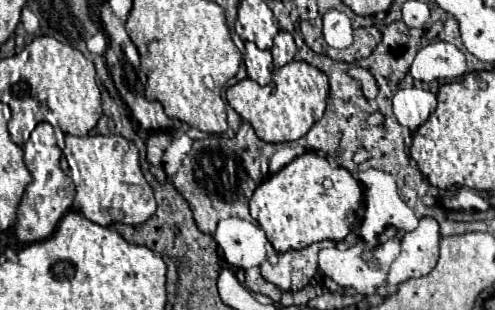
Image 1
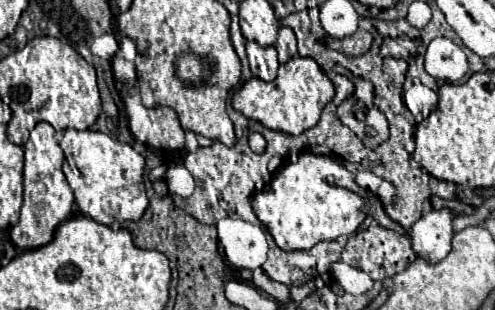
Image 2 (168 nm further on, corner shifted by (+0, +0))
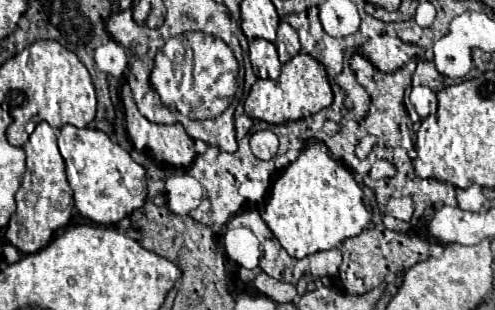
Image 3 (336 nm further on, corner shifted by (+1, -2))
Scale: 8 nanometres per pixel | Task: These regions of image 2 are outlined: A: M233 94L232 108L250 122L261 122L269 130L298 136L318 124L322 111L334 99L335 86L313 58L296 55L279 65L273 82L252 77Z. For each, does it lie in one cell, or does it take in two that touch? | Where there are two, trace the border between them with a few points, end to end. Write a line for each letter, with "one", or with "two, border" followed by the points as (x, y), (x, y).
A: one

